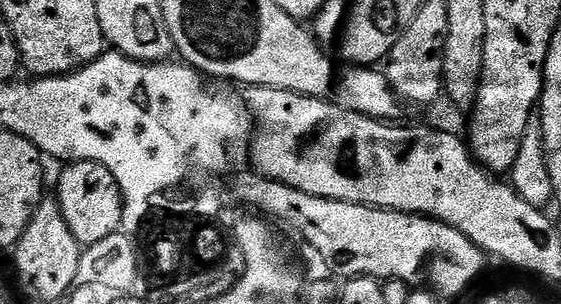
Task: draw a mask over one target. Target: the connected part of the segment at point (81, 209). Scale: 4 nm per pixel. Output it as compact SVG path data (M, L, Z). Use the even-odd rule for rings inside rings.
M74 161L62 169L65 170L57 181L55 199L61 204L63 217L77 242L88 247L118 232L121 229L123 198L111 171L97 161Z

